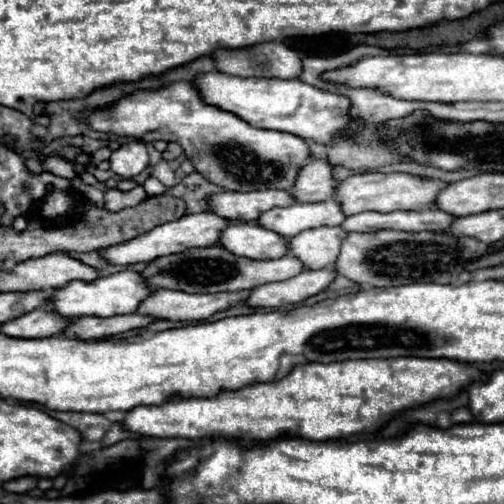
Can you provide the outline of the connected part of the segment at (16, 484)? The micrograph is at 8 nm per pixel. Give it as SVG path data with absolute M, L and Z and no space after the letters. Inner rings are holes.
M18 477L18 479L12 479L12 481L6 481L2 487L10 493L28 493L36 487L38 479L36 477Z

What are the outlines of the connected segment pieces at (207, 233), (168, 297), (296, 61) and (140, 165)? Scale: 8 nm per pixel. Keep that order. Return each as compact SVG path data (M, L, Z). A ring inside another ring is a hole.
M210 211L196 213L196 215L184 215L184 217L176 219L176 221L158 225L158 227L150 229L148 233L142 233L142 235L138 235L134 239L128 239L128 241L122 241L118 245L98 249L98 255L104 261L108 261L110 265L132 265L132 263L140 263L140 261L150 261L150 259L156 259L156 257L162 257L162 255L172 255L172 253L178 253L178 251L186 251L190 247L216 245L222 227L228 227L228 225L230 223L226 223L226 219L222 219L222 217L218 217L218 215L210 213Z
M156 289L138 305L136 313L166 321L202 321L234 303L244 301L246 295L248 291L190 295L184 291Z
M280 41L242 49L216 49L210 57L216 63L216 69L226 75L296 79L302 73L300 55Z
M130 141L112 153L112 171L124 179L132 179L148 167L148 151L144 141Z

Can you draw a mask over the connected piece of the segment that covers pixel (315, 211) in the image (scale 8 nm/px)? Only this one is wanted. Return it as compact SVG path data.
M338 201L322 203L294 203L288 207L274 207L258 217L258 223L284 239L290 239L306 229L322 225L340 225L344 219Z

